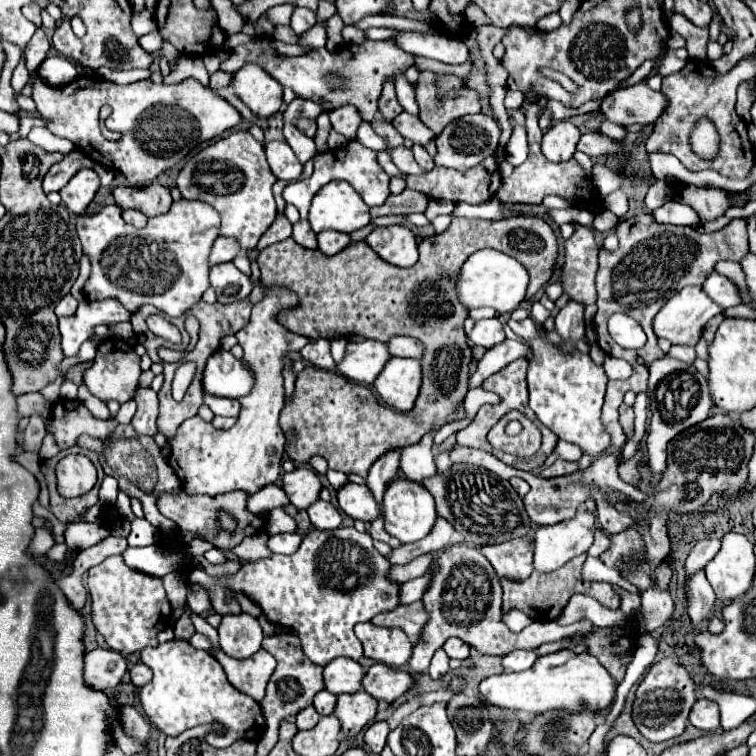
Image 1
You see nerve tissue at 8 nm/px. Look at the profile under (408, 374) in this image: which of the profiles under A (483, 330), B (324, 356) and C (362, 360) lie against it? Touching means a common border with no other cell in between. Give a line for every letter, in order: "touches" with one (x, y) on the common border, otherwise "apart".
A: apart
B: apart
C: touches (381, 370)

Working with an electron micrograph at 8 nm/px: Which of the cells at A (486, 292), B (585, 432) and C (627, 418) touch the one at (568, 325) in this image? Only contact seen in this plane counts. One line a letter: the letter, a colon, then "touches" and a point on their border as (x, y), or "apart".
A: apart
B: touches (561, 351)
C: apart

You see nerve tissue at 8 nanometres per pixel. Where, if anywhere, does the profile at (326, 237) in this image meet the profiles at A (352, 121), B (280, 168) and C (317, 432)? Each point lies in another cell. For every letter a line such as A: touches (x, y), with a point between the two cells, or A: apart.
A: apart
B: apart
C: touches (332, 254)

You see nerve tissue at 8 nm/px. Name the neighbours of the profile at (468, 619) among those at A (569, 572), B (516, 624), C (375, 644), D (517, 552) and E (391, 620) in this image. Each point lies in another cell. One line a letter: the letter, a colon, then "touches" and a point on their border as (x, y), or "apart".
A: touches (501, 594)
B: touches (509, 627)
C: touches (411, 654)
D: touches (489, 562)
E: touches (427, 623)

